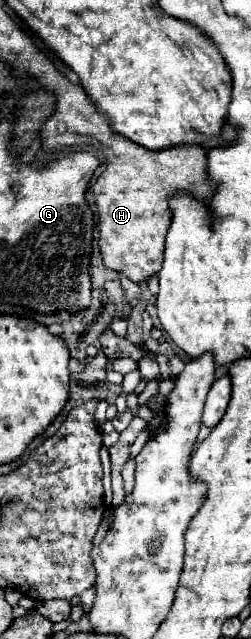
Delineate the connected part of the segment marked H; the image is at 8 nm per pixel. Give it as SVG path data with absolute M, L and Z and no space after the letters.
M134 144L132 158L122 158L122 160L112 158L112 160L114 162L106 164L102 176L94 184L94 200L100 210L98 228L100 228L100 250L102 250L104 266L110 270L116 270L118 274L124 274L132 282L146 282L162 268L164 238L172 224L172 210L168 204L168 198L184 190L208 206L212 200L212 194L216 192L216 184L208 180L206 152L196 146L176 146L176 148L152 152Z

